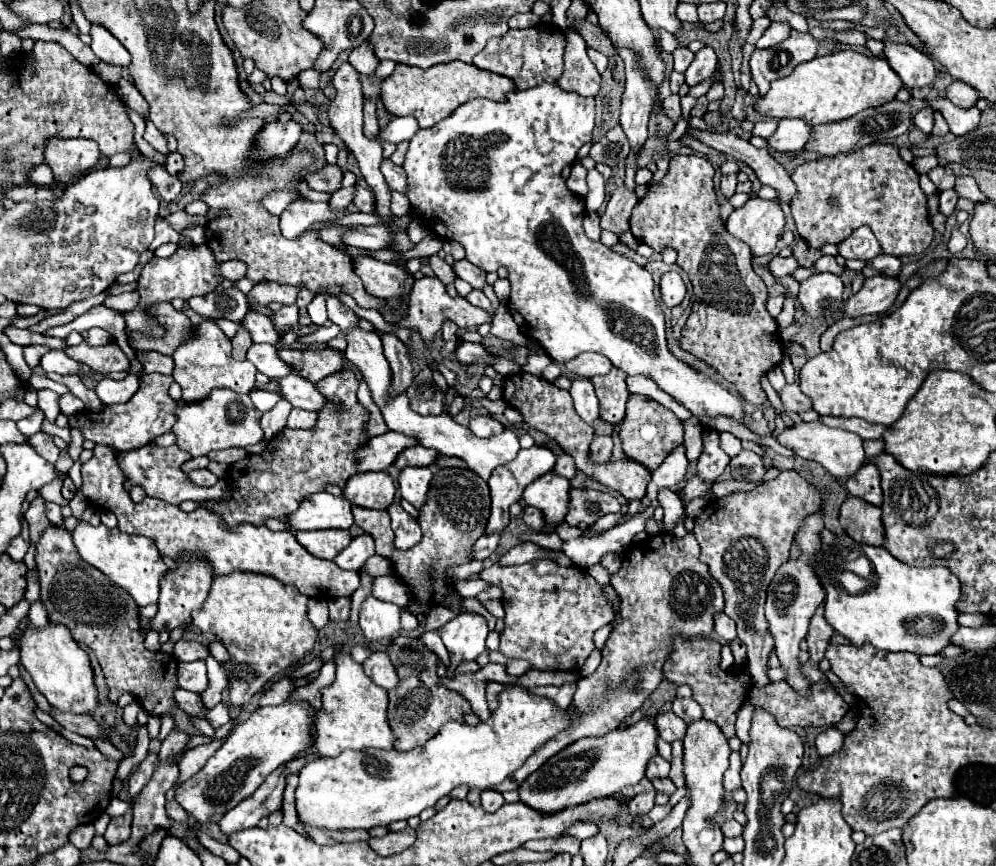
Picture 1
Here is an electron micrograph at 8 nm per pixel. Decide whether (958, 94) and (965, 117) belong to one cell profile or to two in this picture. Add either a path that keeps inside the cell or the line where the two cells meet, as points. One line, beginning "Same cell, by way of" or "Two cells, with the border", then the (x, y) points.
Two cells, with the border (945, 98), (948, 98), (953, 104), (955, 104), (955, 106), (959, 106), (959, 108), (974, 107)

